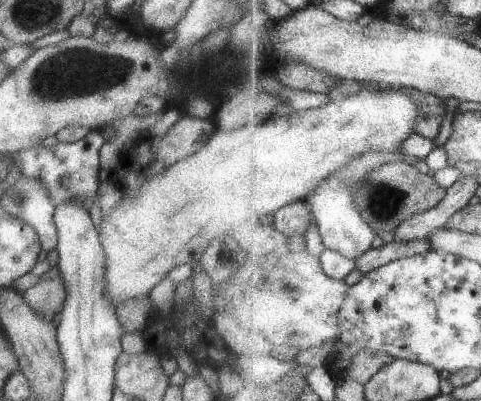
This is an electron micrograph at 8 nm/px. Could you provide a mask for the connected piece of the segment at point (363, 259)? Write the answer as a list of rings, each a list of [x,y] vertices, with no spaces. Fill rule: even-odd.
[[[429,238],[416,239],[407,243],[399,243],[393,240],[377,249],[366,251],[354,260],[357,262],[357,269],[364,274],[396,259],[419,255],[431,250]]]

